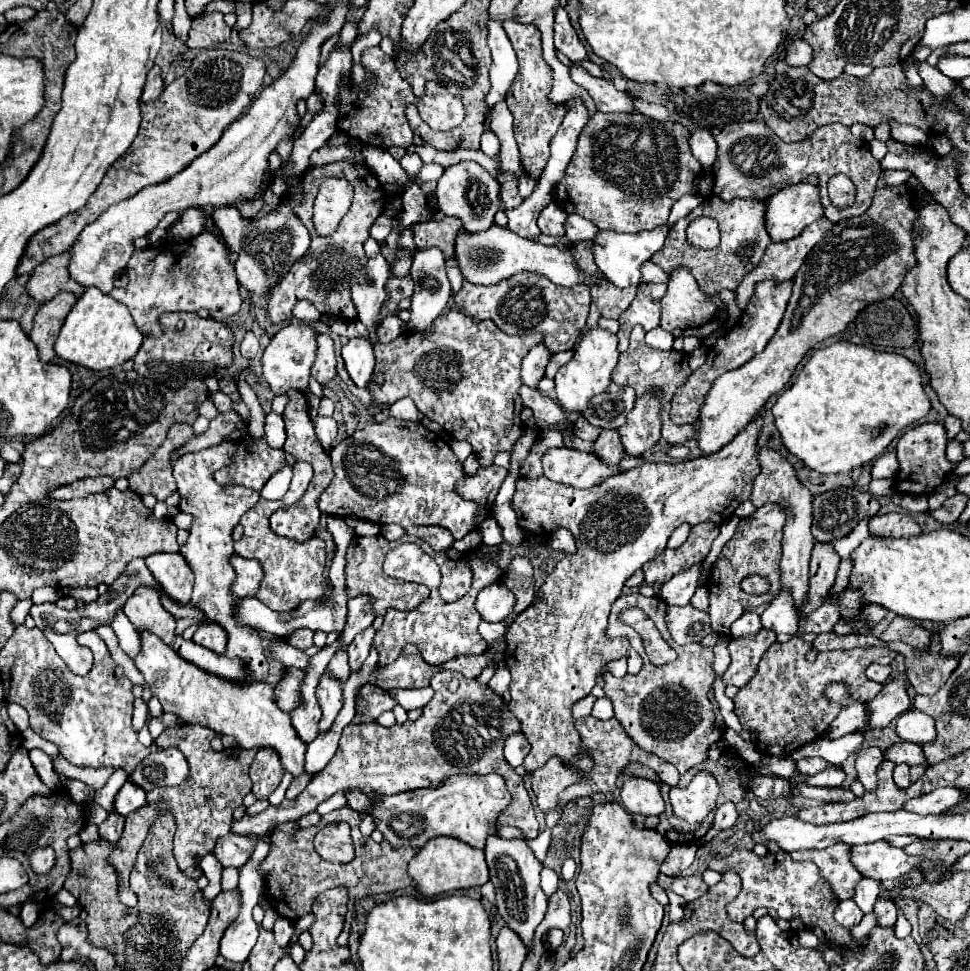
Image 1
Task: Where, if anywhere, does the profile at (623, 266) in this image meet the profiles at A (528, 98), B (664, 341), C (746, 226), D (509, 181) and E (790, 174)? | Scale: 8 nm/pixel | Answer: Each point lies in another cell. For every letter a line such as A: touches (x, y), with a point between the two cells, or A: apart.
A: apart
B: apart
C: touches (663, 244)
D: apart
E: apart

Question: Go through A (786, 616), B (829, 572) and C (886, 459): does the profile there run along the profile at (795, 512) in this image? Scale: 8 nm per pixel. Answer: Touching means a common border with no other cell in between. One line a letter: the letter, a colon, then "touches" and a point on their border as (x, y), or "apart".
A: touches (792, 600)
B: touches (808, 577)
C: apart

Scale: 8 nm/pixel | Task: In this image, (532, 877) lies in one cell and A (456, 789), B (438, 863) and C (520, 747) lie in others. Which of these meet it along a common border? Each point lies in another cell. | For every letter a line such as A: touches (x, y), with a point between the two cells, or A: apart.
A: touches (486, 839)
B: touches (486, 864)
C: apart

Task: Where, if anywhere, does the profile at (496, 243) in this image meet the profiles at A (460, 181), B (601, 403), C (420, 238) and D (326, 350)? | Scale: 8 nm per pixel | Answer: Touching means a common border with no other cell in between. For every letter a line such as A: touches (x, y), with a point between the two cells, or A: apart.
A: touches (479, 230)
B: apart
C: touches (455, 243)
D: apart

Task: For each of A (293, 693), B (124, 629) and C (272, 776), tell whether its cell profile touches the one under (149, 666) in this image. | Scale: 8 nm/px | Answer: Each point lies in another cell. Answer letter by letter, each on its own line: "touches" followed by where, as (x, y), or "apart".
A: touches (277, 703)
B: touches (140, 644)
C: touches (277, 755)

